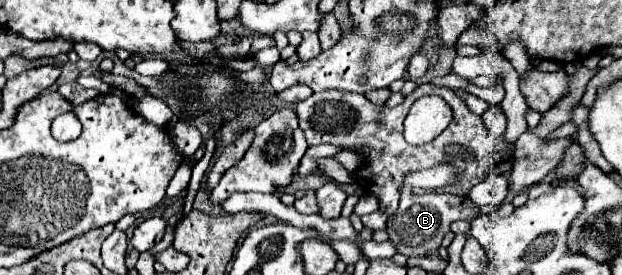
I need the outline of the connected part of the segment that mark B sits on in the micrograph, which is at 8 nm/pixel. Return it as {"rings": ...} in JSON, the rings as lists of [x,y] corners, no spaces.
{"rings":[[[410,190],[402,192],[400,208],[396,214],[388,218],[386,232],[392,240],[392,244],[398,248],[400,254],[406,256],[432,256],[444,238],[444,234],[450,230],[450,224],[456,220],[472,220],[480,214],[480,208],[472,204],[466,196],[454,196],[454,194],[422,194],[414,196]]]}

